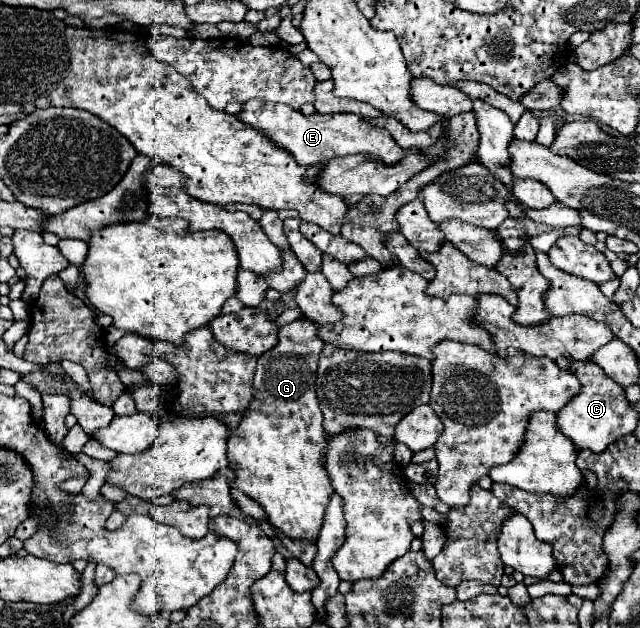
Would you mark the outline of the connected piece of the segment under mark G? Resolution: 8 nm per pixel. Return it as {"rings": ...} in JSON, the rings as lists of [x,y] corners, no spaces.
{"rings":[[[298,318],[284,324],[278,330],[278,344],[258,358],[254,374],[254,400],[240,426],[234,430],[228,442],[228,458],[234,464],[236,480],[230,482],[232,488],[248,494],[266,512],[268,522],[282,534],[300,542],[316,542],[318,528],[324,520],[328,500],[334,492],[330,478],[322,466],[322,452],[326,446],[326,434],[322,428],[322,412],[316,400],[316,368],[324,342],[318,336],[318,326],[310,318]]]}

